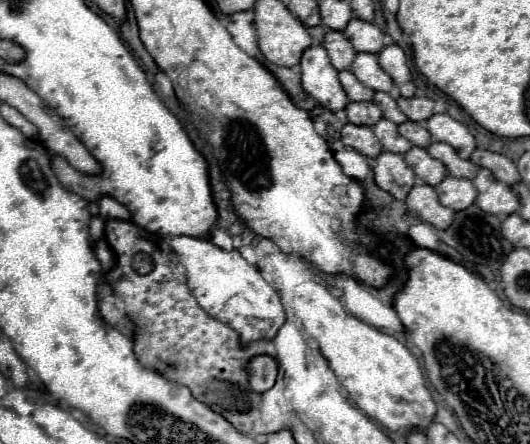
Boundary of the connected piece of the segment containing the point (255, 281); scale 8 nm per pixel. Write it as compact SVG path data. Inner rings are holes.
M191 236L171 238L171 248L187 270L187 286L191 294L209 316L237 330L243 344L253 340L273 340L277 336L279 328L285 324L281 296L261 278L259 270L247 264L239 250L225 252L213 242Z

